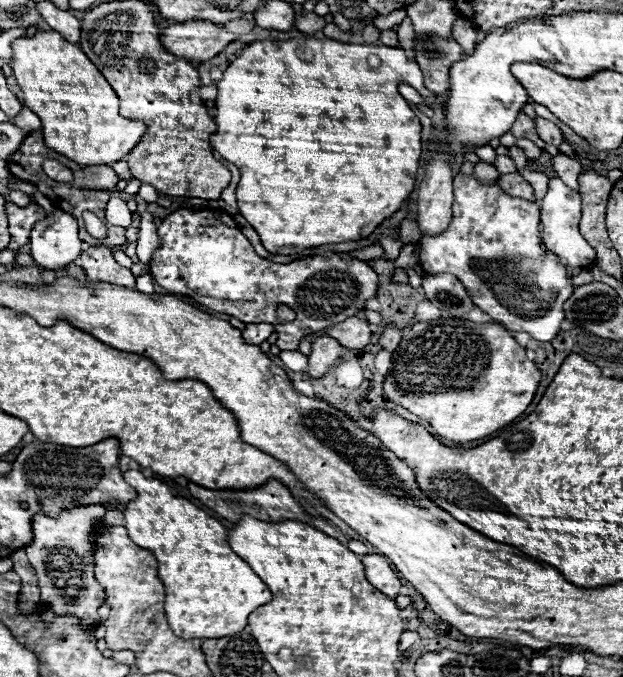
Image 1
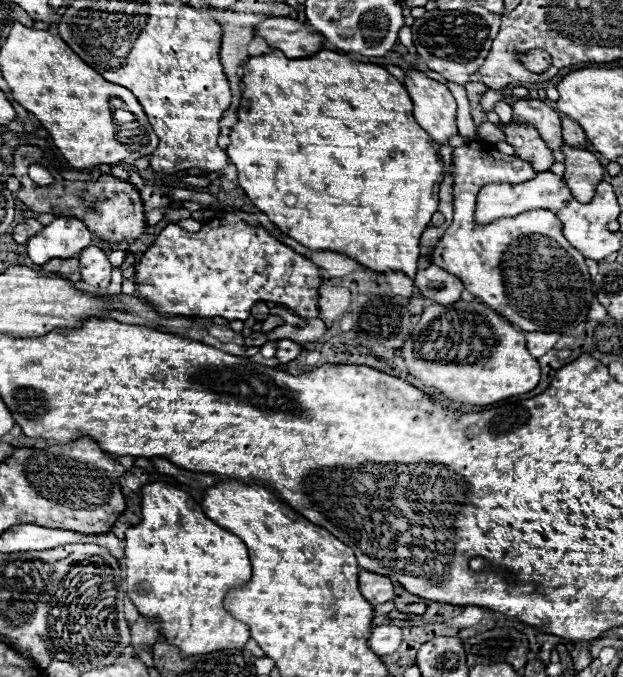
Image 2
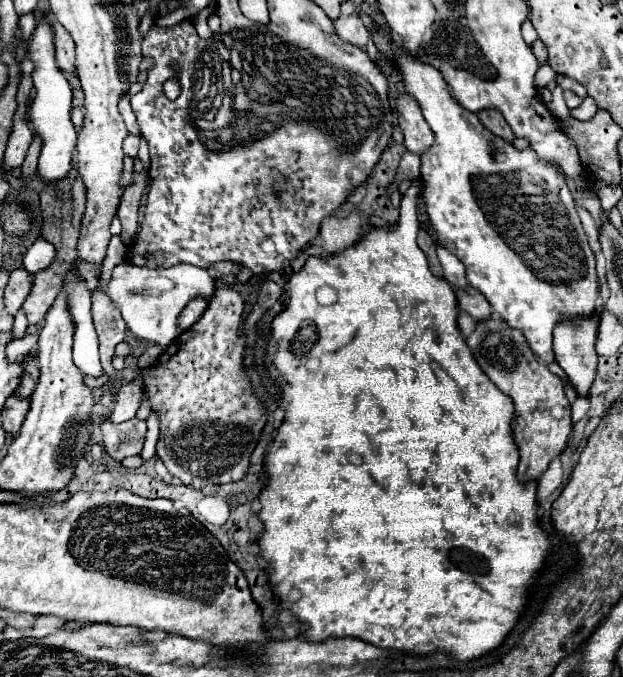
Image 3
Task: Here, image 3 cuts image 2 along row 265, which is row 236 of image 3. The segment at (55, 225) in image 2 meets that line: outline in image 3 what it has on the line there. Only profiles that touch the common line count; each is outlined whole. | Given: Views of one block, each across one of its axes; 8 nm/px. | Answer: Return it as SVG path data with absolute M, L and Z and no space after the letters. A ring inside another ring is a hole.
M38 236L34 240L34 244L26 250L26 254L22 258L22 266L30 274L36 274L38 270L48 268L54 262L54 258L56 258L56 248L48 240L42 240L42 236Z

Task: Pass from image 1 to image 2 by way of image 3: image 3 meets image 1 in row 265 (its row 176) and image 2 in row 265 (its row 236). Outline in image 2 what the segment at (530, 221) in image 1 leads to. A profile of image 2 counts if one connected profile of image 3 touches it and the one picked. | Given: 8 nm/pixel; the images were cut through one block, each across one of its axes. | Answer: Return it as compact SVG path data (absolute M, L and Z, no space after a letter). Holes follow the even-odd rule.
M472 140L466 142L460 148L454 148L454 220L444 232L442 240L436 244L432 252L432 262L446 272L454 274L460 278L466 286L468 292L472 292L476 298L480 298L484 304L494 308L500 316L508 318L512 324L520 326L524 332L556 332L556 334L566 334L574 330L578 324L586 322L590 304L594 298L584 298L586 294L592 292L590 284L590 274L588 266L584 264L584 256L570 246L570 242L562 234L562 222L558 216L550 210L532 210L526 214L519 214L514 218L500 218L494 220L486 226L480 226L474 222L474 206L476 198L482 186L492 184L492 182L506 182L506 184L524 184L526 180L532 180L536 176L534 168L516 158L516 156L506 156L496 150L496 146ZM540 238L552 238L552 248L542 248L538 246Z

